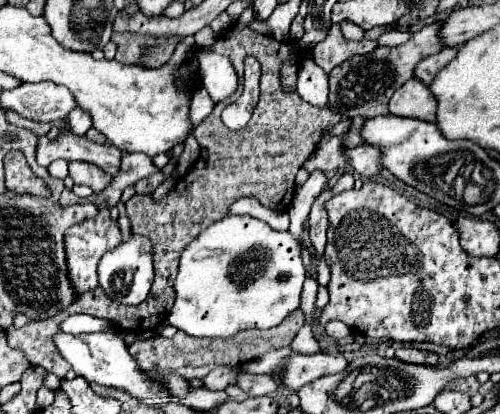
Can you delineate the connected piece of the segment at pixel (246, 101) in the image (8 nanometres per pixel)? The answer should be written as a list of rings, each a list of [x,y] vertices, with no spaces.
[[[248,55],[244,59],[244,93],[236,103],[226,107],[222,113],[222,121],[226,127],[244,129],[246,123],[250,121],[253,109],[259,100],[260,75],[262,75],[262,67],[258,59]]]

